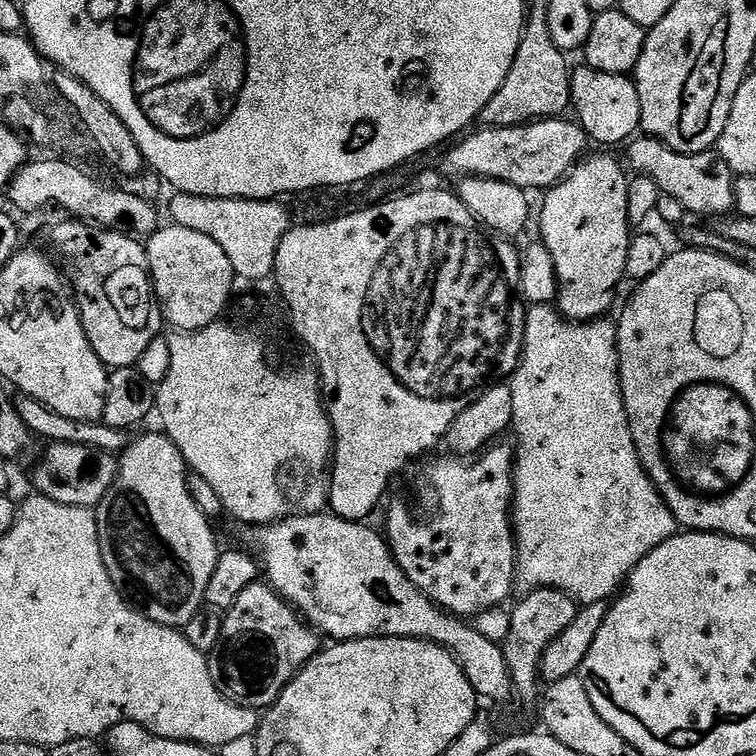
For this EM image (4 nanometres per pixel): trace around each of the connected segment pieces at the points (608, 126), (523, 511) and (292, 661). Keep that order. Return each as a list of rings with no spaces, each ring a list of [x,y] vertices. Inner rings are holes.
[[[587,66],[572,73],[572,103],[575,119],[589,141],[596,144],[627,145],[641,131],[642,102],[638,98],[636,81],[628,74],[606,74]]]
[[[534,304],[526,311],[526,322],[524,323],[524,353],[520,355],[520,365],[510,377],[510,387],[512,397],[514,398],[514,414],[512,415],[512,428],[516,432],[516,440],[514,439],[514,499],[512,501],[512,522],[514,525],[514,539],[516,542],[516,584],[524,587],[524,590],[533,588],[557,588],[572,597],[577,605],[593,604],[594,602],[608,602],[613,599],[621,591],[622,585],[627,581],[630,573],[638,566],[638,562],[642,562],[642,558],[646,558],[646,554],[650,554],[650,550],[654,550],[662,542],[666,542],[674,535],[677,535],[678,525],[674,514],[666,506],[666,502],[660,497],[660,492],[654,486],[654,482],[646,474],[646,470],[640,465],[638,450],[634,444],[632,431],[630,430],[630,422],[626,414],[626,406],[624,405],[624,395],[622,394],[622,386],[620,385],[620,351],[618,350],[618,338],[616,337],[617,325],[608,321],[608,318],[599,320],[589,320],[587,322],[577,322],[575,320],[566,320],[560,315],[559,311],[551,304]]]
[[[257,582],[250,585],[246,590],[242,590],[238,602],[234,602],[234,606],[227,609],[220,645],[210,660],[220,691],[235,704],[257,710],[271,708],[286,685],[296,677],[296,673],[321,651],[322,643],[320,644],[319,639],[321,640],[321,637],[316,629],[267,583]]]

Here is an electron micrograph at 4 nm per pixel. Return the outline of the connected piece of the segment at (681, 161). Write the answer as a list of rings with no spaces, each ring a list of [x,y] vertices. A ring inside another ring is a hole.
[[[655,138],[640,139],[633,139],[626,148],[628,151],[626,164],[633,173],[650,177],[663,195],[678,198],[678,202],[682,202],[684,209],[693,217],[724,218],[735,209],[736,176],[729,164],[715,151],[686,154],[666,147],[661,140]]]

